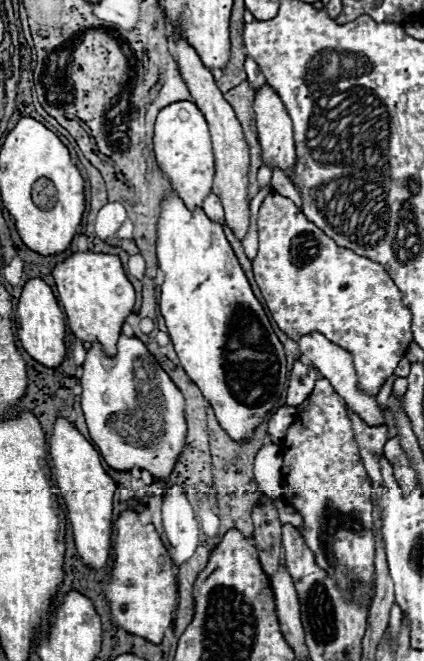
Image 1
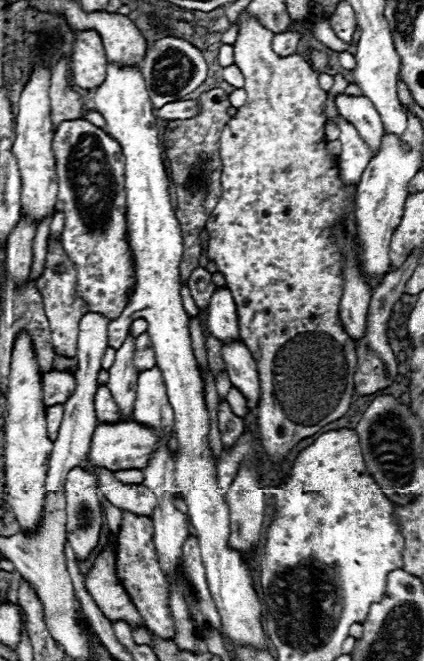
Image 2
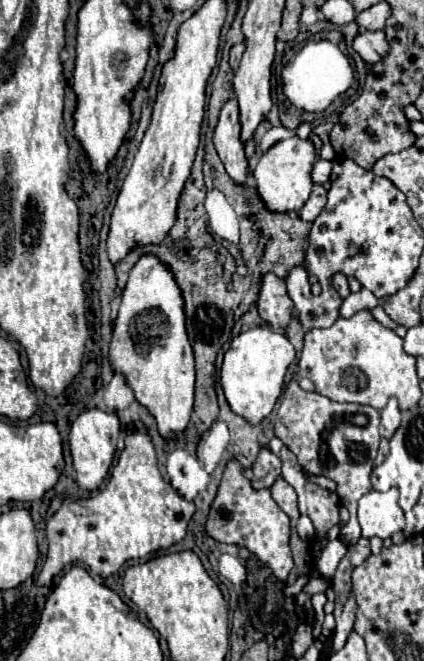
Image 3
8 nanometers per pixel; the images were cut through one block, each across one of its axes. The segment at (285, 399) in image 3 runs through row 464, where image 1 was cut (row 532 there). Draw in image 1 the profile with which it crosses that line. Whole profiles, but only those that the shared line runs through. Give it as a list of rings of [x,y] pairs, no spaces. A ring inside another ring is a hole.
[[[320,378],[310,394],[310,404],[296,414],[286,436],[282,438],[282,478],[288,502],[302,514],[306,530],[300,530],[308,548],[314,552],[318,566],[322,566],[340,586],[350,586],[354,580],[370,582],[374,570],[374,520],[372,520],[372,484],[364,470],[350,418],[344,402],[326,378]]]

